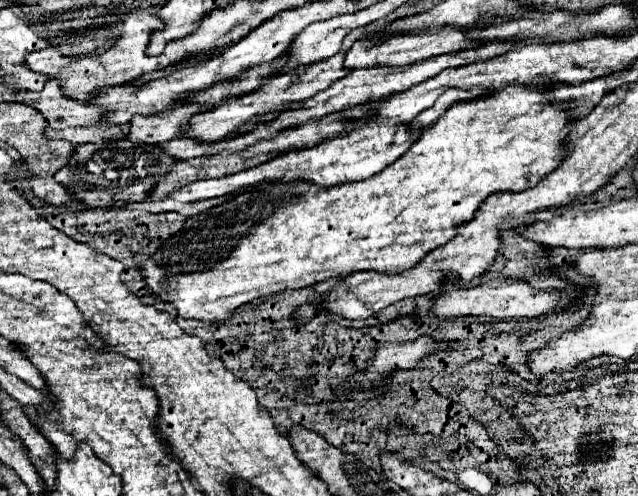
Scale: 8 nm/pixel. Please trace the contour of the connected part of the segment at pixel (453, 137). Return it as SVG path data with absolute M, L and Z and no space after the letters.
M536 83L536 85L508 85L500 91L494 91L492 95L474 99L474 101L466 101L466 103L456 103L452 105L444 117L440 117L434 125L430 125L428 129L424 129L424 135L392 165L388 165L384 171L364 179L364 181L354 181L354 183L342 183L342 185L334 185L334 187L318 187L314 183L308 181L294 181L294 183L272 183L266 185L260 191L252 191L252 193L242 193L236 195L230 201L224 201L204 213L198 213L194 217L188 217L184 227L172 235L150 259L146 259L144 263L140 263L140 277L146 281L146 289L148 295L158 297L160 301L168 301L174 303L176 311L180 317L184 319L196 319L196 321L208 321L208 323L220 323L232 317L232 313L270 293L282 293L288 289L302 289L302 287L310 287L322 281L328 281L332 277L346 277L350 273L356 271L376 271L376 273L386 273L386 275L398 275L410 267L414 267L418 261L422 261L422 257L430 251L434 251L440 245L446 245L446 241L450 241L454 237L454 233L458 233L458 227L462 227L472 213L478 209L478 205L490 195L490 193L498 193L498 191L522 191L522 189L530 189L534 187L542 177L546 177L550 171L554 171L558 167L558 163L562 161L562 157L566 157L566 149L564 149L564 137L568 135L570 129L570 121L568 121L568 111L550 105L548 103L548 85Z

